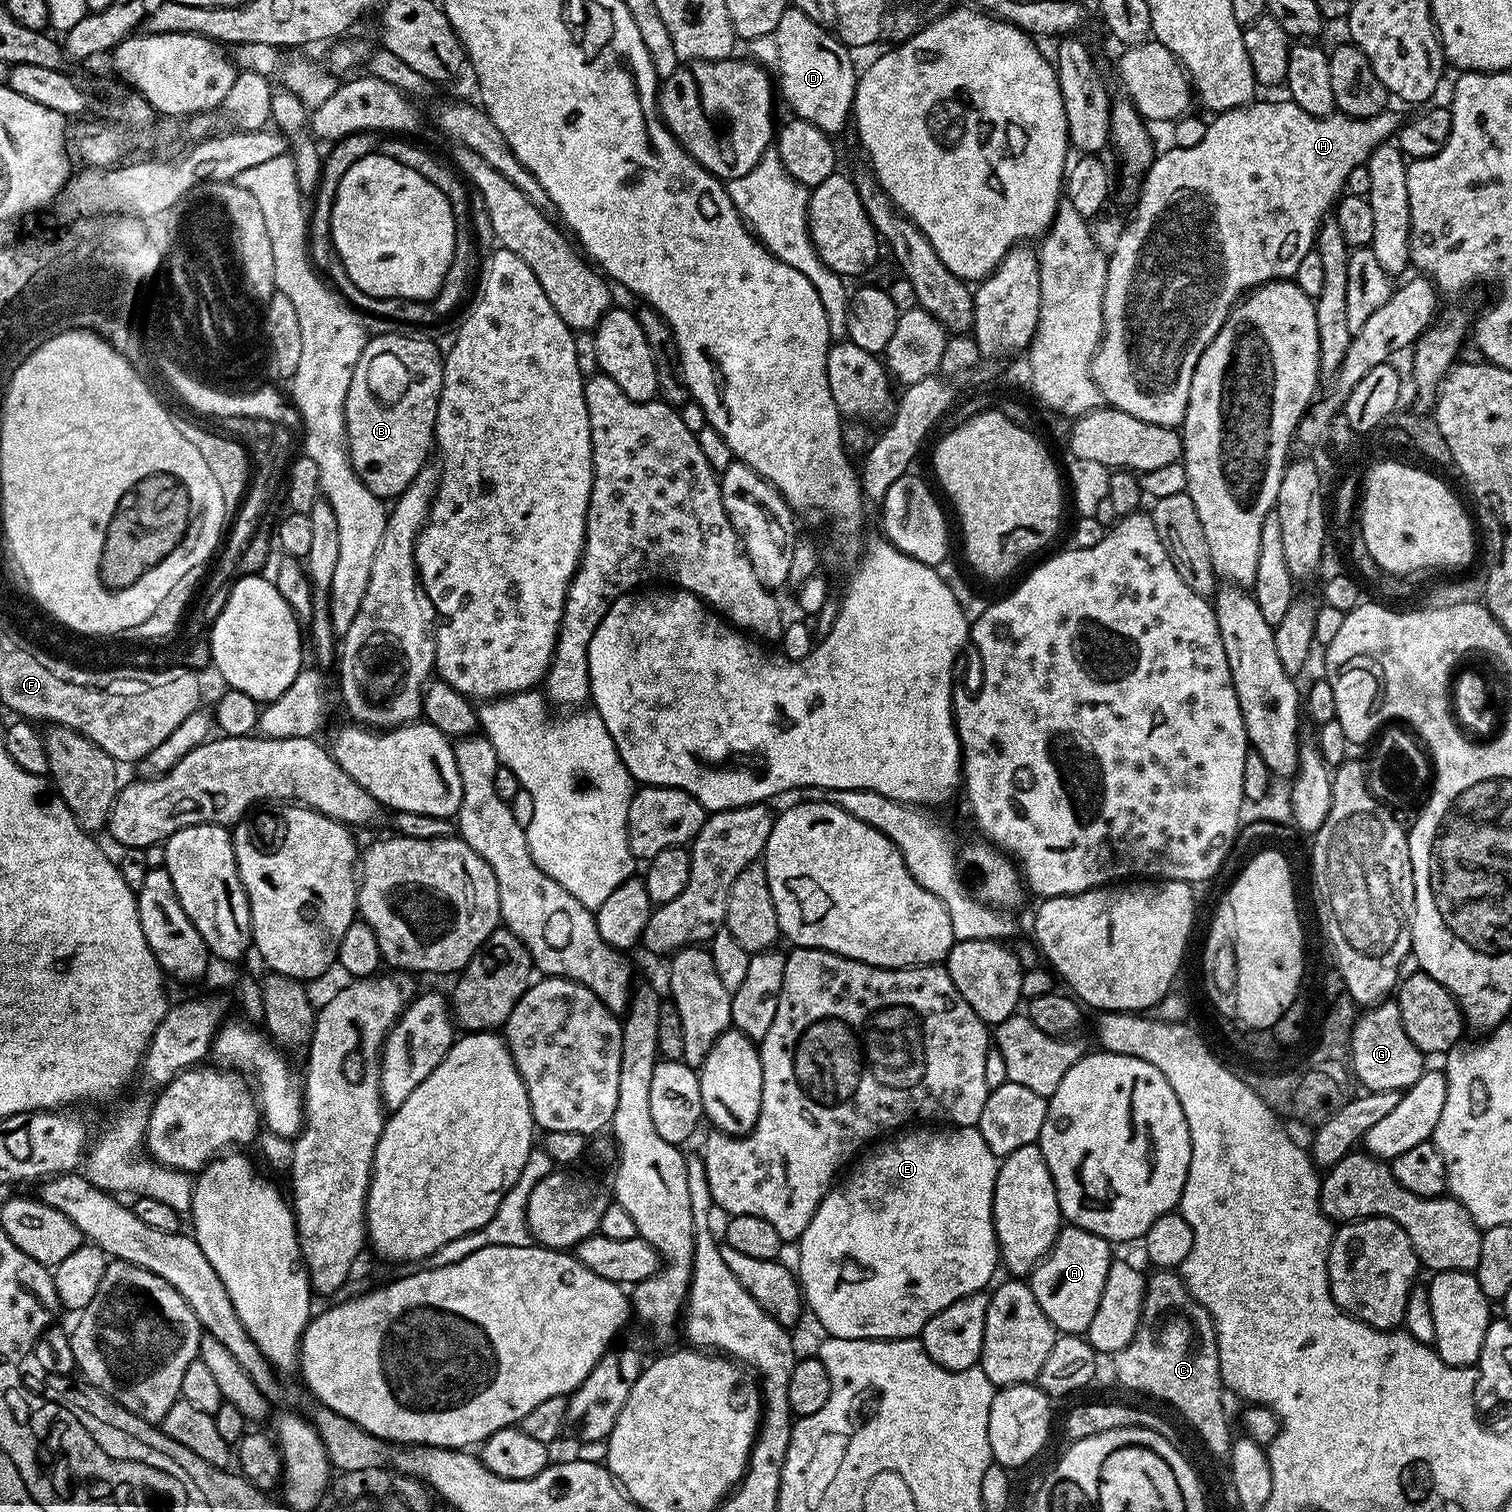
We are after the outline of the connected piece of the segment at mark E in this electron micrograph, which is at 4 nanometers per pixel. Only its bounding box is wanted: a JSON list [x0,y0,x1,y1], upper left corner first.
[798,1126,998,1340]

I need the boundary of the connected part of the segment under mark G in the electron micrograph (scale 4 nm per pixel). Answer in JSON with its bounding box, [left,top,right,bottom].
[1350,998,1425,1093]

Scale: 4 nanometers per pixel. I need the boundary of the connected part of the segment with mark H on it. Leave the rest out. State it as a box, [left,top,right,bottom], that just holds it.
[1092,98,1402,429]

